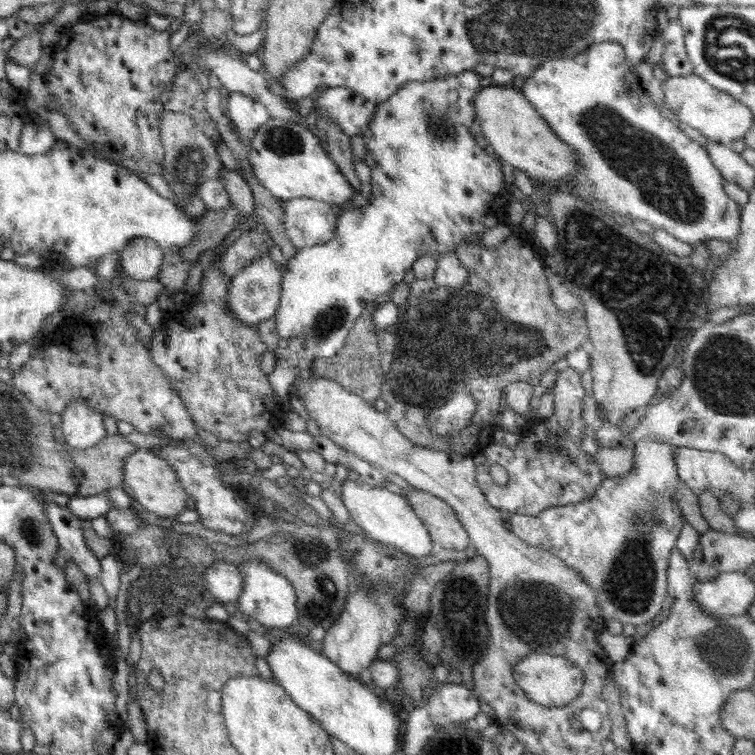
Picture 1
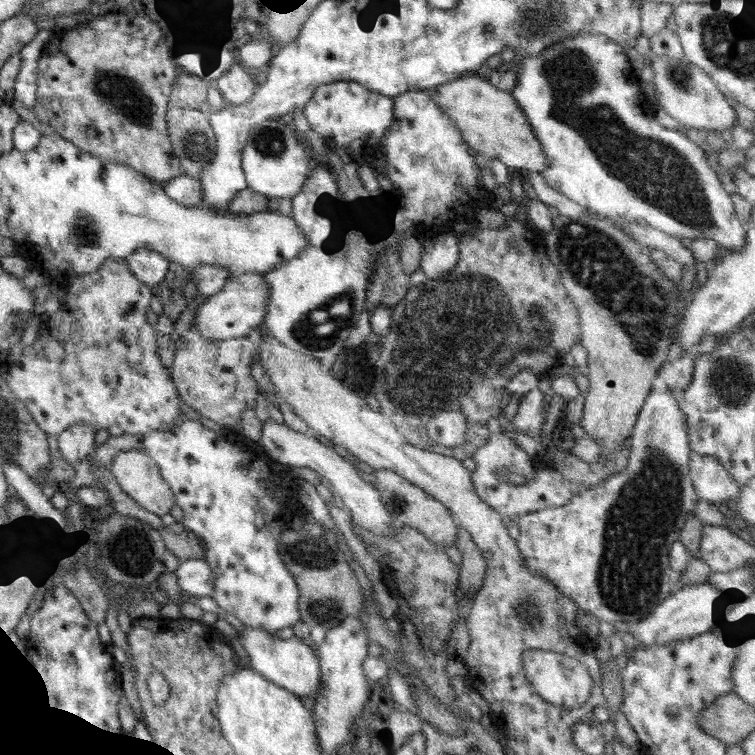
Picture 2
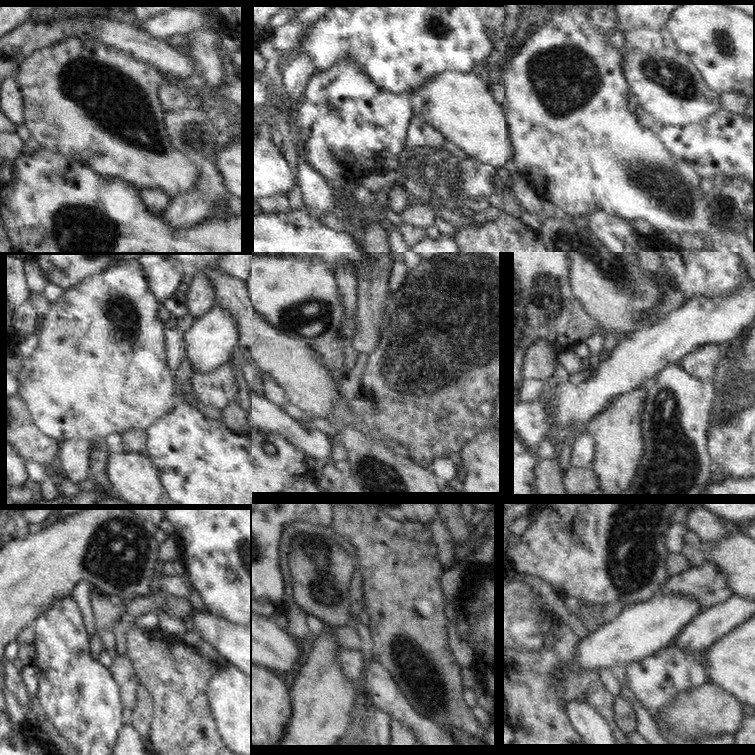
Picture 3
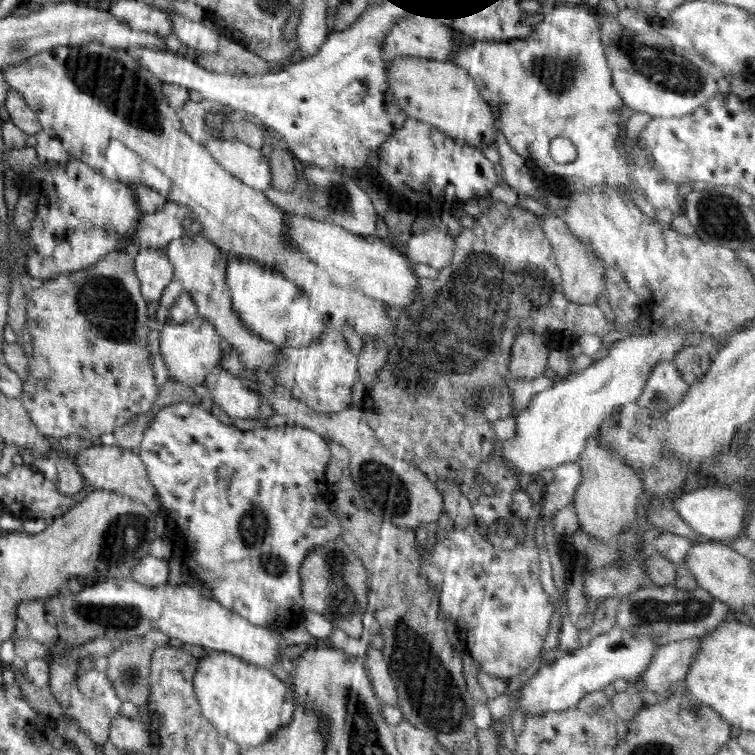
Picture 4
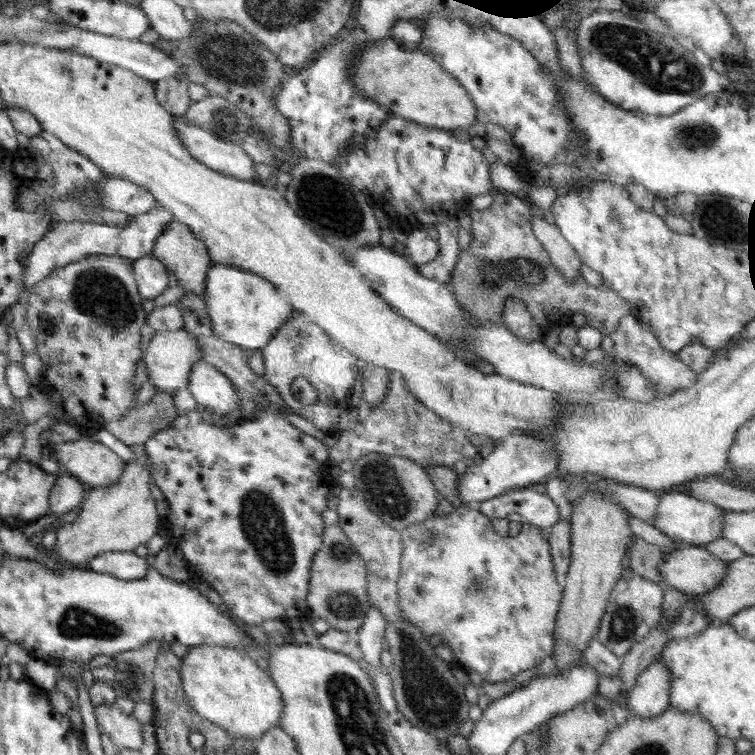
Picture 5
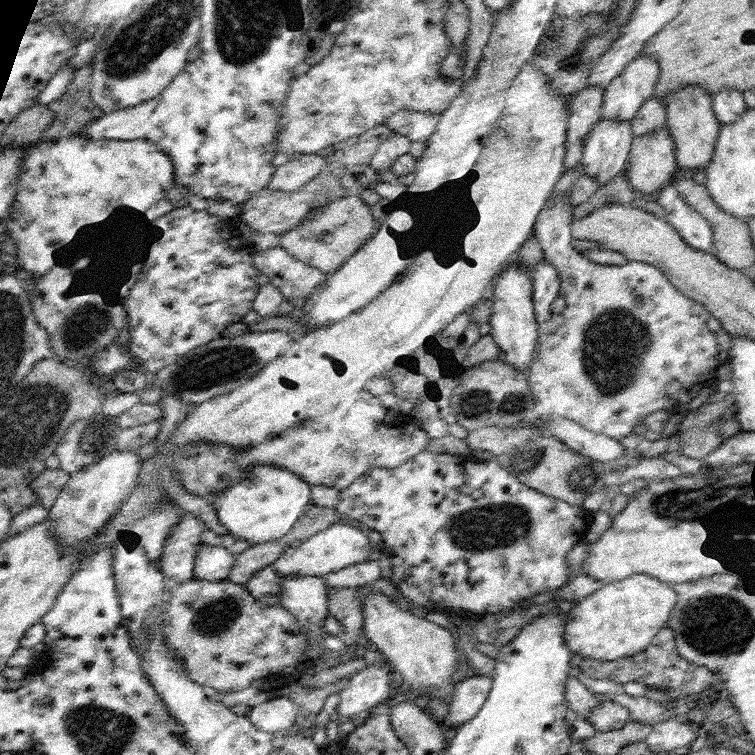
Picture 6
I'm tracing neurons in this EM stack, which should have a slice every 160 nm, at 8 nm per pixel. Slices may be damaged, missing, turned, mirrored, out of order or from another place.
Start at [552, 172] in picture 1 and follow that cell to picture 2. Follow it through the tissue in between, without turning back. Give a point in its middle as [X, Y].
[490, 121]

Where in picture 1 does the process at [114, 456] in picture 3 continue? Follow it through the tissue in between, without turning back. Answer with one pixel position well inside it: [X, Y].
[152, 482]

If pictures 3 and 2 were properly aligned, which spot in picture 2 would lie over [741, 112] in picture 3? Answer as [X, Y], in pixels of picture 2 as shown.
[744, 108]

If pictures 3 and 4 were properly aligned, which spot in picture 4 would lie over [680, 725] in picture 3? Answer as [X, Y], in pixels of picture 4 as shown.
[680, 737]

